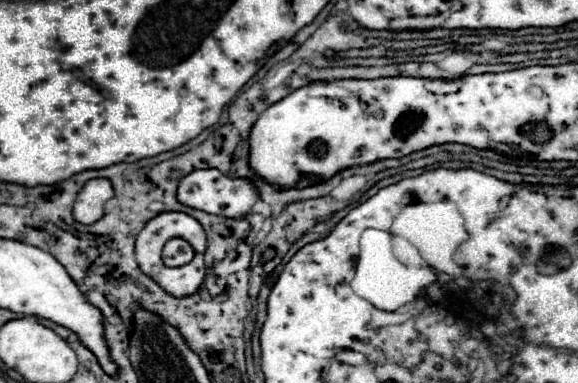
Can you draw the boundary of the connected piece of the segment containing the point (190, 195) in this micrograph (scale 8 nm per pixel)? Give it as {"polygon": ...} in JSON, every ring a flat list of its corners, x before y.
{"polygon":[[207,168,207,170,193,170,179,182,177,200,183,206,197,208,207,214,217,214,217,216,227,216,227,218,243,218,245,214,249,214,249,210,257,202,257,190,249,184,249,180,243,180,243,178,233,180,215,168]]}

